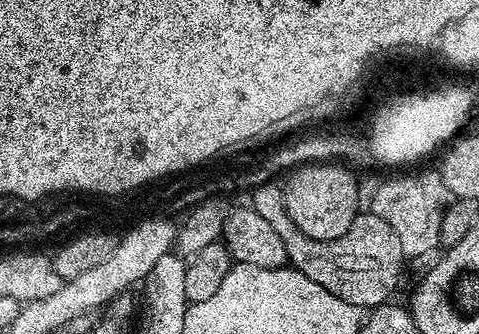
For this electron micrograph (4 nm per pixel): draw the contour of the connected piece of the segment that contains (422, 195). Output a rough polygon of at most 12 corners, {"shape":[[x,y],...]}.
{"shape":[[439,170],[398,173],[375,191],[407,258],[439,248],[454,198]]}

